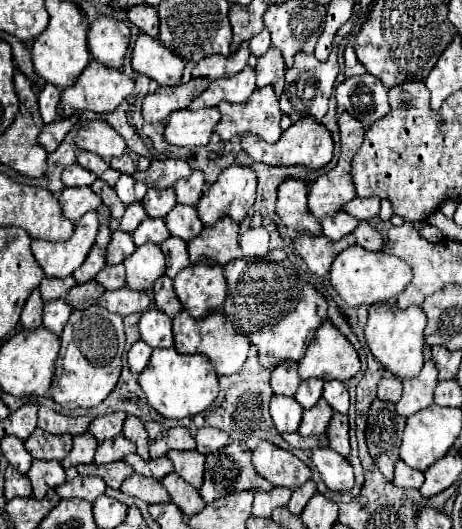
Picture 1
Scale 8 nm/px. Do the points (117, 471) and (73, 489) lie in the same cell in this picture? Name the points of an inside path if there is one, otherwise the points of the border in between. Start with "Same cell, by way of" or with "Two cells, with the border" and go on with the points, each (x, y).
Two cells, with the border (79, 475), (85, 477), (101, 478), (107, 485)

